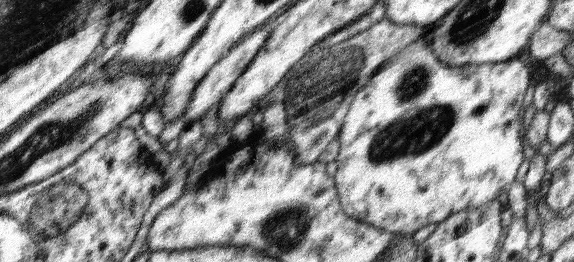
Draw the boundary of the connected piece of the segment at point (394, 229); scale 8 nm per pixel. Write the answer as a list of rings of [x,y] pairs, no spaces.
[[[424,35],[381,66],[378,73],[367,82],[367,85],[347,101],[349,108],[340,128],[341,148],[336,158],[338,169],[333,178],[338,186],[343,210],[359,222],[391,233],[413,235],[419,228],[423,228],[427,224],[439,224],[463,208],[479,208],[487,202],[499,199],[499,196],[503,192],[507,192],[509,186],[514,184],[515,174],[523,162],[523,140],[519,136],[519,114],[523,108],[523,104],[521,104],[523,94],[531,82],[531,78],[529,78],[531,74],[527,72],[527,66],[521,60],[511,60],[511,62],[504,61],[485,65],[449,67],[438,60],[438,56],[434,54],[433,48],[430,46],[430,41],[430,37]]]

